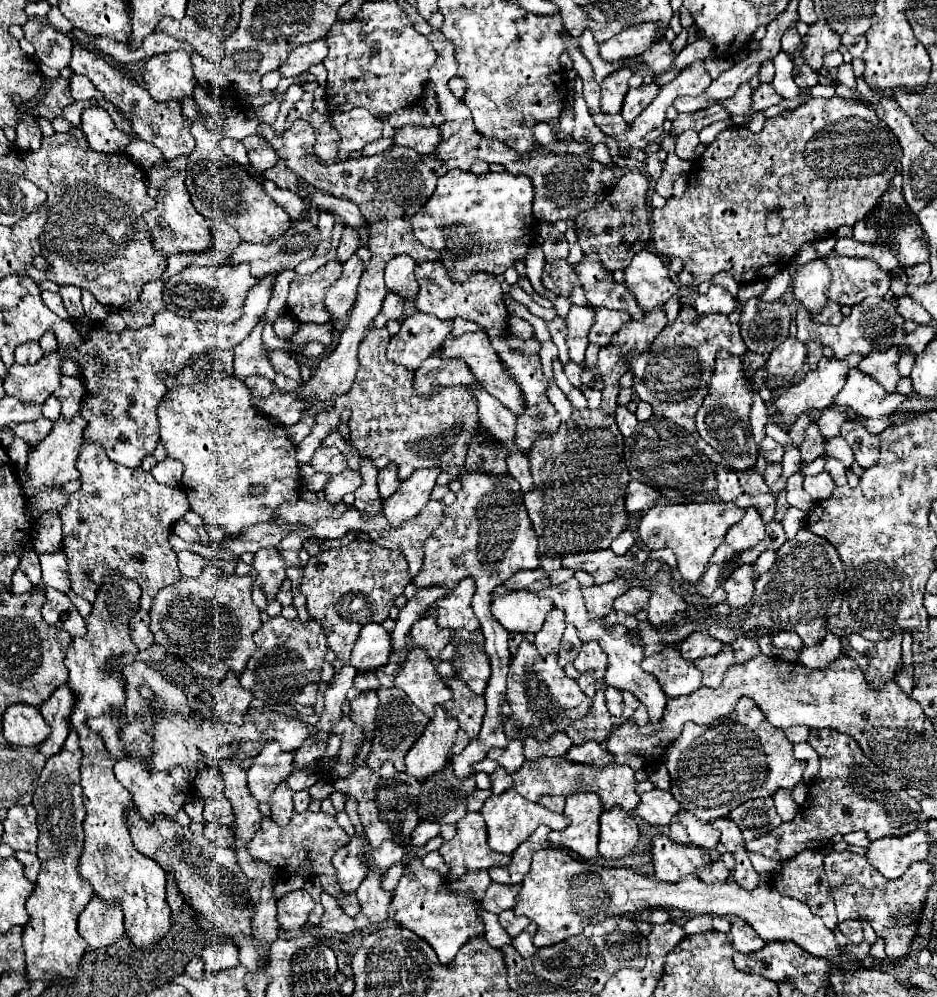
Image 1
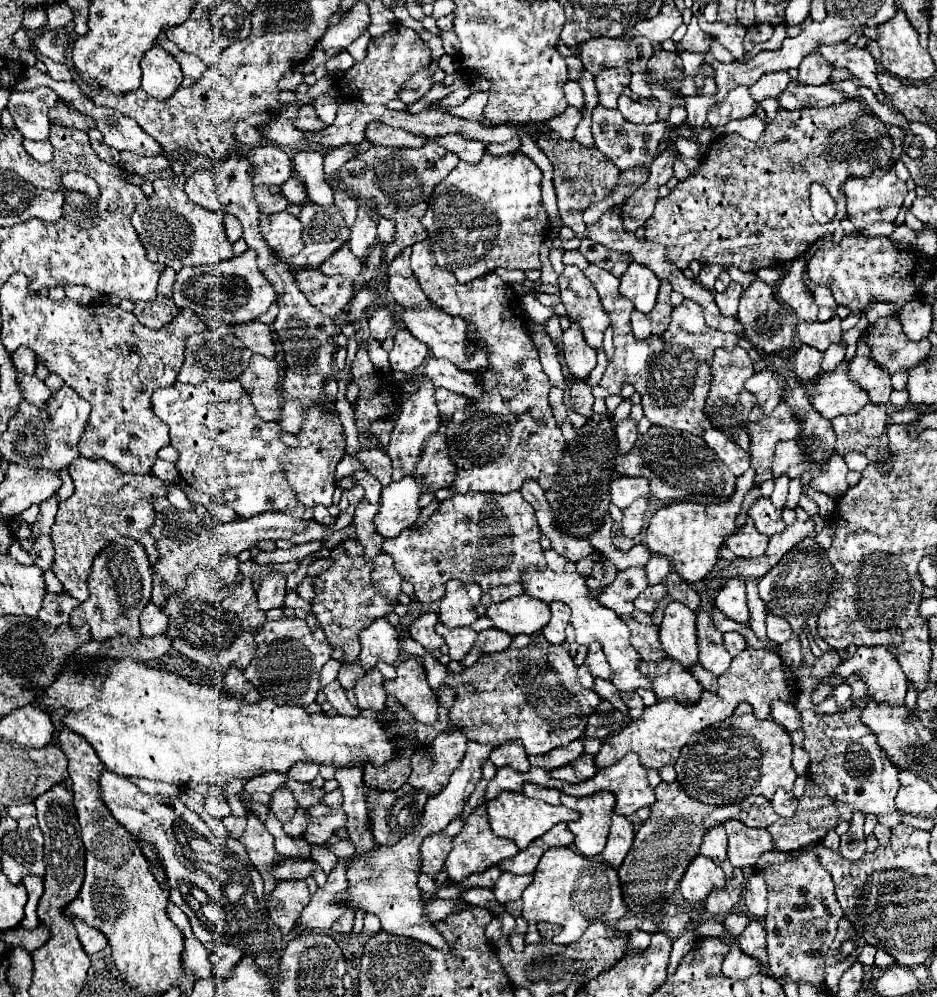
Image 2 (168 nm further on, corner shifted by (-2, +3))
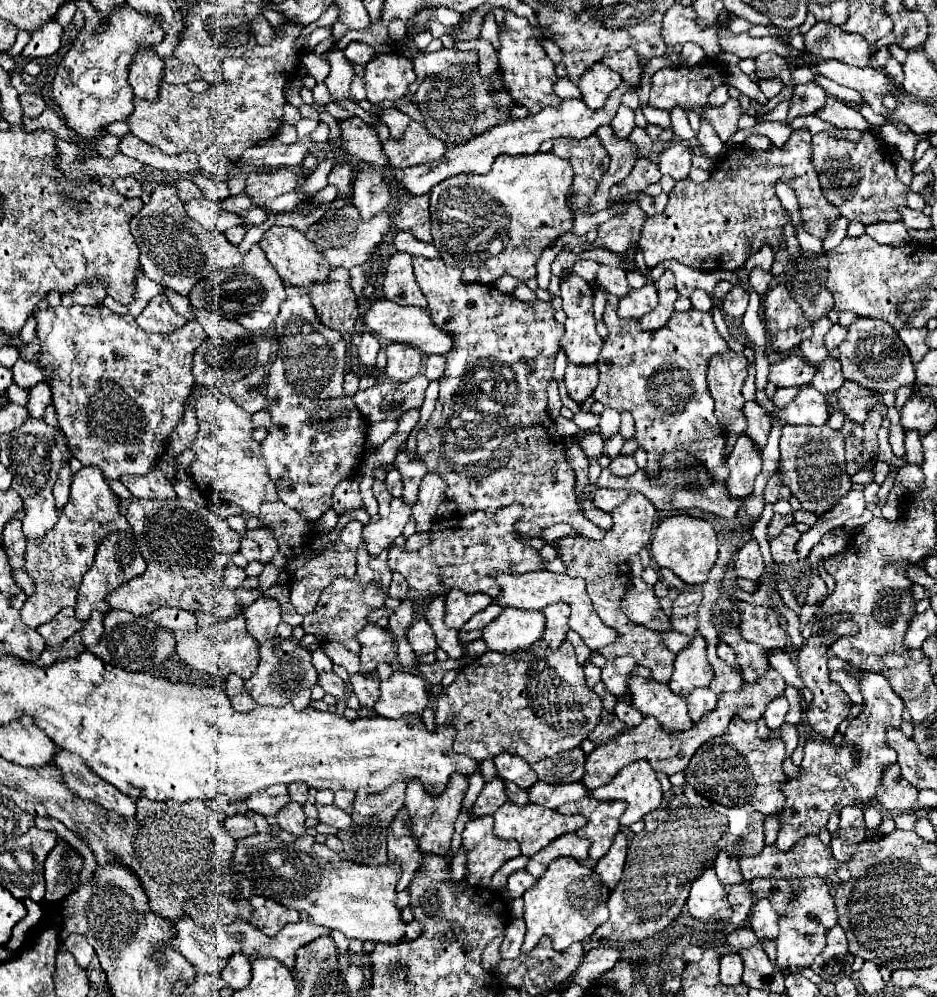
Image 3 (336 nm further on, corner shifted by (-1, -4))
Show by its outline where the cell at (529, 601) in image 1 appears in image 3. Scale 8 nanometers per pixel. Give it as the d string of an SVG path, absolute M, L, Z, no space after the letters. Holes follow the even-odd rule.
M506 607L500 617L484 627L482 639L490 651L508 655L518 649L528 649L532 643L536 643L542 637L544 623L546 619L542 611Z

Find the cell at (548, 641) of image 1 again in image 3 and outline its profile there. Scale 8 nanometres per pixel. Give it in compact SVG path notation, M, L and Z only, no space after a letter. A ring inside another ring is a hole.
M554 603L544 607L542 611L546 615L546 629L542 639L548 643L550 649L558 649L562 641L566 639L568 633L568 617L570 617L570 607L566 603Z

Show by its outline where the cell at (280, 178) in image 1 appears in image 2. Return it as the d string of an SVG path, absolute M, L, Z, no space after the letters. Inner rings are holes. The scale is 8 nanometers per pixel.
M291 176L291 178L283 184L283 190L281 190L281 192L285 194L285 198L287 198L291 204L301 204L301 202L307 200L307 188L305 188L305 184L303 184L299 178L295 178L295 176Z

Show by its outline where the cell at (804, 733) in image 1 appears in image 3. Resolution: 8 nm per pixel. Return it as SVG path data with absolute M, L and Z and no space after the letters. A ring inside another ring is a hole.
M786 697L774 699L774 701L766 707L766 713L764 713L766 725L768 725L770 729L776 729L776 727L784 725L786 713L788 713L788 701L786 701Z

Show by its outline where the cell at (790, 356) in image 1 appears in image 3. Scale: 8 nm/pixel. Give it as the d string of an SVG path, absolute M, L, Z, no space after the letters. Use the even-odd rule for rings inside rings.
M752 399L752 401L746 401L744 415L748 417L746 433L752 437L752 441L758 447L764 447L766 439L768 439L768 433L770 433L770 415L768 415L768 411L764 411L764 407L760 407L760 403L756 403Z

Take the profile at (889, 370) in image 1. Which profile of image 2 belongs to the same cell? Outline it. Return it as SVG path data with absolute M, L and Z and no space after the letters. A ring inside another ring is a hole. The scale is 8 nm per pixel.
M857 344L857 354L853 356L853 360L847 366L849 378L867 392L871 404L887 404L889 402L889 394L891 394L891 380L889 380L889 372L881 372L881 368L877 368L877 364L873 364L873 360L869 360L869 348L865 348L865 344Z

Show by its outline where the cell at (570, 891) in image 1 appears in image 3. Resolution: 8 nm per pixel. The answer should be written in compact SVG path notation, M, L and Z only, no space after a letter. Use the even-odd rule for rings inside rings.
M556 857L546 873L524 893L524 921L526 921L526 937L522 943L522 953L532 951L542 935L552 939L552 947L556 951L568 949L576 941L588 939L600 923L608 919L608 885L592 871L590 867L578 863L572 857Z

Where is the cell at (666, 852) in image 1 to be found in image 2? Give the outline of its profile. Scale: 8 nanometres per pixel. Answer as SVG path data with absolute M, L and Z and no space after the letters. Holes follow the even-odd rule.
M697 856L681 880L681 894L689 902L705 902L713 890L725 888L725 874L721 866L705 856Z

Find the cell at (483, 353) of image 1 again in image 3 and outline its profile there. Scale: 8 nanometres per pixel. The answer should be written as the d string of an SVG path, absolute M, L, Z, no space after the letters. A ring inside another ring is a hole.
M378 299L368 305L364 323L370 331L376 331L384 339L388 339L392 343L412 345L412 347L420 349L424 355L444 355L446 357L448 351L452 351L452 335L448 335L446 331L440 331L440 327L436 327L436 323L432 323L428 309L422 309L422 307L402 307L392 301Z

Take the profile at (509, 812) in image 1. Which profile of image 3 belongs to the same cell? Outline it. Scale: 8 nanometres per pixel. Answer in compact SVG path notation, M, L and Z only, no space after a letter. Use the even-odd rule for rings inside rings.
M506 801L494 813L494 833L504 841L510 841L510 839L518 841L520 849L522 849L522 855L526 855L526 857L538 853L540 849L544 849L556 837L578 831L580 827L584 827L584 823L586 823L586 819L582 815L560 815L558 811L552 811L552 809L534 805L534 803L520 807L520 805L514 805L514 803Z

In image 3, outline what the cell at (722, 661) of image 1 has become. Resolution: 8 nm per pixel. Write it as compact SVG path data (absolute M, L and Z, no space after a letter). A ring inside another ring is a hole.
M708 687L692 691L692 695L688 695L688 711L692 721L698 721L704 713L712 711L716 707L716 701L718 701L718 695L712 693Z

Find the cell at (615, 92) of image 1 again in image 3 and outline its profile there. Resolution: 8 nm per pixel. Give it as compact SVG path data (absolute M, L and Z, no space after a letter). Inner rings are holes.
M596 63L594 67L590 67L582 79L580 79L580 91L582 91L582 99L590 109L600 109L604 107L608 95L622 83L622 77L612 71L610 67Z

